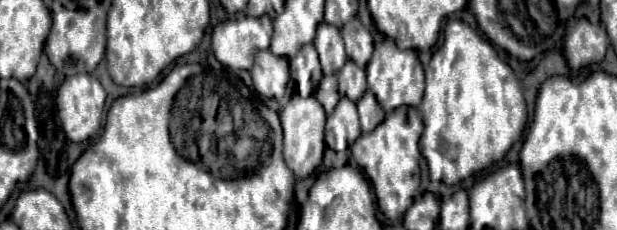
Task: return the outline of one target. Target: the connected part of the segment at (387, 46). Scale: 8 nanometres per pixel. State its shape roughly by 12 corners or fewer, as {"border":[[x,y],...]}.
{"border":[[374,45],[368,87],[384,111],[420,105],[424,70],[414,49]]}

